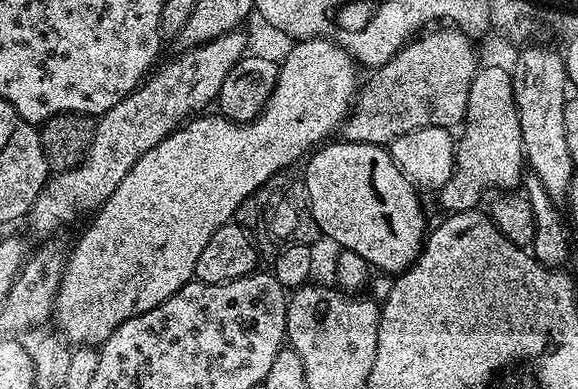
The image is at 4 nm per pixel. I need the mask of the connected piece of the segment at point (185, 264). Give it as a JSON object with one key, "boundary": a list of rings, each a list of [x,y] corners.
{"boundary":[[[326,38],[300,40],[292,43],[292,45],[287,61],[282,61],[279,64],[279,77],[277,78],[277,86],[271,95],[271,101],[264,106],[262,114],[256,120],[251,121],[249,124],[238,124],[218,114],[212,114],[212,116],[199,114],[194,118],[188,119],[186,123],[168,134],[163,141],[157,142],[152,149],[142,154],[141,158],[133,163],[133,168],[125,175],[121,184],[117,186],[117,190],[92,215],[96,216],[92,218],[91,225],[84,230],[83,237],[76,242],[75,249],[72,252],[70,249],[69,255],[66,257],[63,281],[55,299],[53,320],[54,323],[59,323],[60,329],[58,328],[58,331],[68,341],[82,342],[87,346],[104,344],[109,338],[109,334],[113,334],[113,330],[117,330],[117,326],[121,326],[121,322],[161,306],[161,302],[165,302],[173,294],[177,294],[177,290],[181,290],[186,284],[190,284],[195,275],[197,258],[201,258],[201,250],[205,250],[205,242],[209,242],[209,238],[213,238],[215,231],[234,217],[235,211],[241,206],[241,202],[245,202],[245,198],[249,198],[249,194],[256,192],[269,177],[276,175],[280,170],[290,169],[287,167],[294,160],[301,159],[300,161],[302,161],[312,149],[322,145],[328,138],[334,137],[331,136],[334,132],[336,135],[340,131],[341,125],[347,119],[357,95],[357,80],[355,84],[357,65],[355,61],[352,60],[351,55],[344,48],[340,48],[337,44],[332,44]]]}

